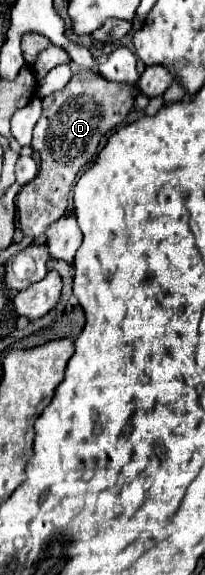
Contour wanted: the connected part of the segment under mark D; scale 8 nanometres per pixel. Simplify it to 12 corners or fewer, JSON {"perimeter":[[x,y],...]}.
{"perimeter":[[73,73],[43,97],[39,173],[17,195],[37,237],[65,215],[75,177],[125,121],[133,85]]}

